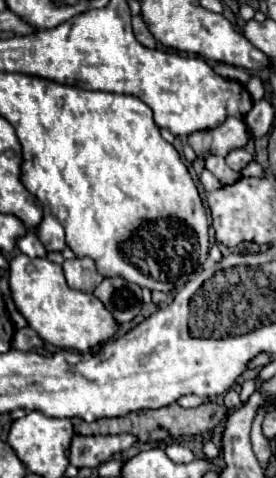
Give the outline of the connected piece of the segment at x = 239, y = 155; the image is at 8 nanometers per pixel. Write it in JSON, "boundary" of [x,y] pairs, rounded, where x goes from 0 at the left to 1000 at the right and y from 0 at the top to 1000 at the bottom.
{"boundary":[[[848,312],[848,316],[833,316],[833,320],[819,324],[819,341],[826,341],[826,349],[841,349],[848,358],[884,354],[906,337],[913,337],[913,324],[906,324],[891,312]]]}

